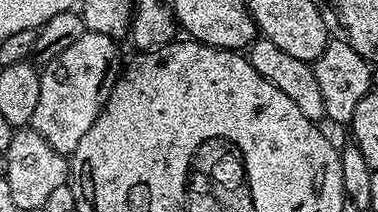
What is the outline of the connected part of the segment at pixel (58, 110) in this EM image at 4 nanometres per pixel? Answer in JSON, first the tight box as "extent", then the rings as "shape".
{"extent":[30,30,122,156],"shape":[[[85,30],[70,48],[66,48],[54,60],[50,60],[40,70],[40,87],[38,88],[38,105],[30,129],[38,132],[50,148],[59,154],[71,156],[82,144],[82,136],[90,132],[94,120],[108,103],[108,94],[122,70],[120,50],[117,39],[102,36],[102,32]]]}

